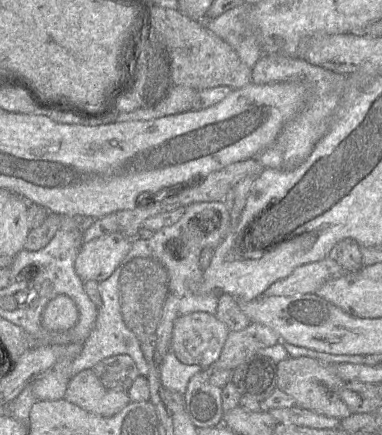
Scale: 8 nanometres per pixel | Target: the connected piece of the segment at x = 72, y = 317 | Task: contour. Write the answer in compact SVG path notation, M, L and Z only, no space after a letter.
M65 294L50 300L44 308L41 325L44 331L63 332L71 329L78 320L75 302Z

